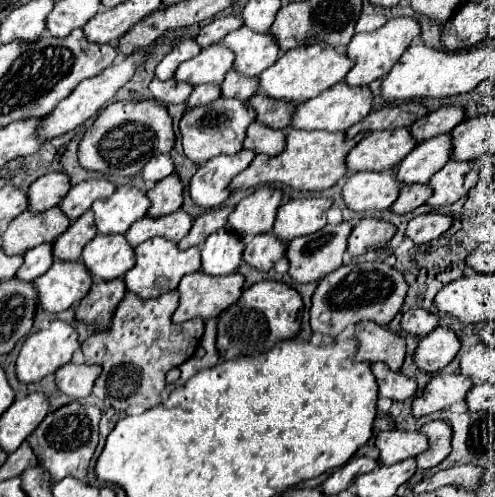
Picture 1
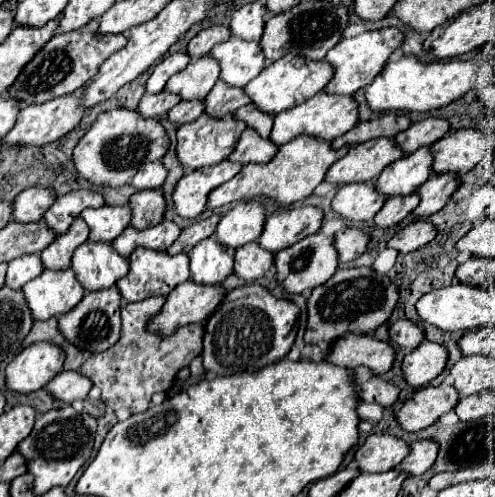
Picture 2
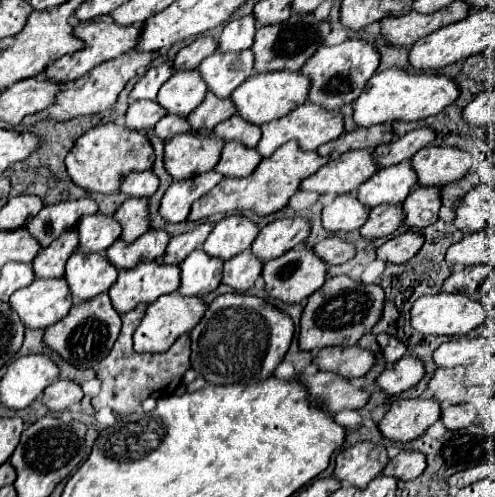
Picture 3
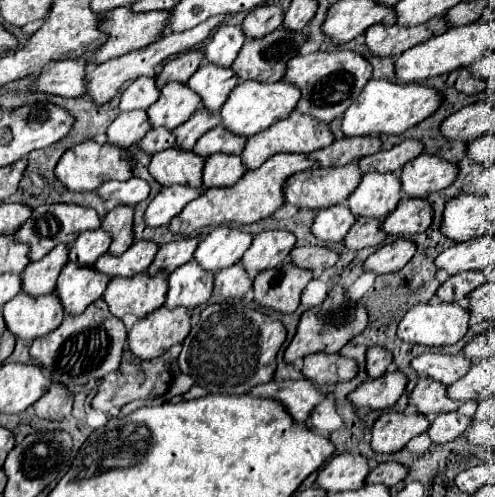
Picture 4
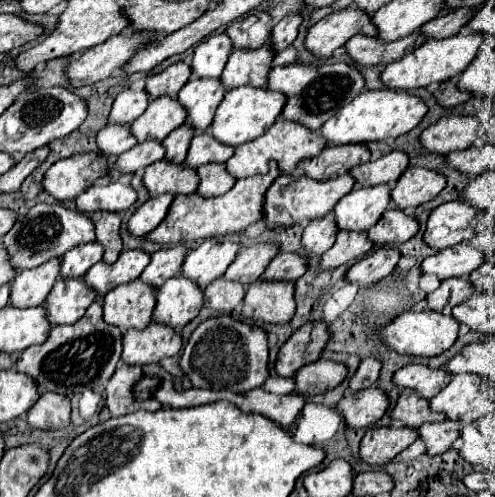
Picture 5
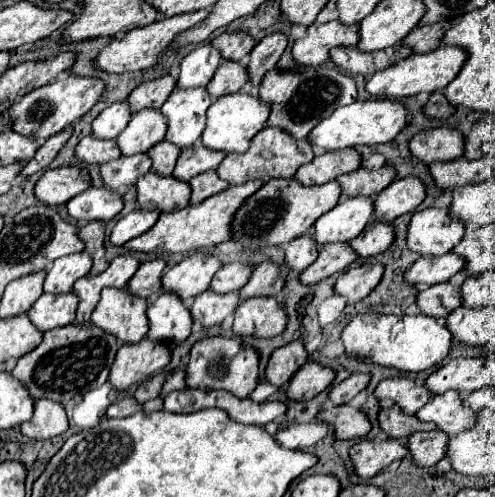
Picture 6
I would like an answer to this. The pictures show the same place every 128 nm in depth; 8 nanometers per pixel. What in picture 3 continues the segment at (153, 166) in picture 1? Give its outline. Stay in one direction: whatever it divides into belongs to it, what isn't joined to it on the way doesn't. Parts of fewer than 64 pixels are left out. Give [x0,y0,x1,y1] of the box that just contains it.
[120,172,158,198]

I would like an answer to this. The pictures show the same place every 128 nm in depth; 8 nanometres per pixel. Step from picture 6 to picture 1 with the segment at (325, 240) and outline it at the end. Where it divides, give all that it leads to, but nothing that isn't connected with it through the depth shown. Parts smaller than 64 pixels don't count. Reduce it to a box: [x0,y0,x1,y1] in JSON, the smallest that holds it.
[394,134,450,184]

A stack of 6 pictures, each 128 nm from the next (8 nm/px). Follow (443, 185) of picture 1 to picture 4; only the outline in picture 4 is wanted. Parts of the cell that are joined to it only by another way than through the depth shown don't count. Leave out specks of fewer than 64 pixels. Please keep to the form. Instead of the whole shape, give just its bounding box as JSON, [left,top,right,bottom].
[382,198,432,236]

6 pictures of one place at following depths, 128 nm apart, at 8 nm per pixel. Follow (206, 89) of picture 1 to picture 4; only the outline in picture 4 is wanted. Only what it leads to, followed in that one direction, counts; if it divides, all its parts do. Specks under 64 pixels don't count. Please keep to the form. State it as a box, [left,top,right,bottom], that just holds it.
[140,128,174,154]

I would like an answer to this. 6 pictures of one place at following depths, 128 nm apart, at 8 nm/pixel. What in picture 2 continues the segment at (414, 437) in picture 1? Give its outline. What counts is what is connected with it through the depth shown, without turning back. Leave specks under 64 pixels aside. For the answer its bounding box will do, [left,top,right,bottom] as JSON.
[354,434,408,474]

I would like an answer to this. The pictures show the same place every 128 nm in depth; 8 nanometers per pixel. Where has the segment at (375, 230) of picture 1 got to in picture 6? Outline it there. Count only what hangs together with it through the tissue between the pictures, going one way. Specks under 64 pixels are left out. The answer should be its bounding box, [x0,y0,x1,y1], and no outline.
[238,260,284,300]

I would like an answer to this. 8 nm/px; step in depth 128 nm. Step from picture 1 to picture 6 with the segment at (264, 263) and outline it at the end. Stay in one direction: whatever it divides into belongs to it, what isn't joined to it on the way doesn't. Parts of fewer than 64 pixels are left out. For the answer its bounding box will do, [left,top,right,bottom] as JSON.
[190,290,238,330]

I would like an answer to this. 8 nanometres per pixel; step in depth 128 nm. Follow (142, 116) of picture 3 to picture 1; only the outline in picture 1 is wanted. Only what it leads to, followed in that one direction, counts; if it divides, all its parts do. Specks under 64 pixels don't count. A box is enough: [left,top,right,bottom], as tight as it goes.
[150,78,192,106]

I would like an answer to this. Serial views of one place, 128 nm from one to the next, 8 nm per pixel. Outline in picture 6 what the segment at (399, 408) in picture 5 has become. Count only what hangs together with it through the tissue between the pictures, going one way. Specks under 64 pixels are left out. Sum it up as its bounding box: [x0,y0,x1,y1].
[378,406,436,442]

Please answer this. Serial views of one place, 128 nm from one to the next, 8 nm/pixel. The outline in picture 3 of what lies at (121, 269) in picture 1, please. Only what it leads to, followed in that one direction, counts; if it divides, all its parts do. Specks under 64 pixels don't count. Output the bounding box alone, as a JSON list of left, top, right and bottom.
[64,252,118,302]

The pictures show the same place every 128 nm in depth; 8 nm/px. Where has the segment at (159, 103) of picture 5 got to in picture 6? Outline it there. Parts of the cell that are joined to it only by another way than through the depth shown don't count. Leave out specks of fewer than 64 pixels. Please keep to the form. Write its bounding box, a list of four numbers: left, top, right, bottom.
[116,110,166,156]

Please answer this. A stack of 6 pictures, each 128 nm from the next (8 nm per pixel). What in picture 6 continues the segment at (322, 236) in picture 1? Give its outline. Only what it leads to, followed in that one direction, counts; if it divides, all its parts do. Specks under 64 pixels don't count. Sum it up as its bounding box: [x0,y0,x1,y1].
[232,298,286,338]

